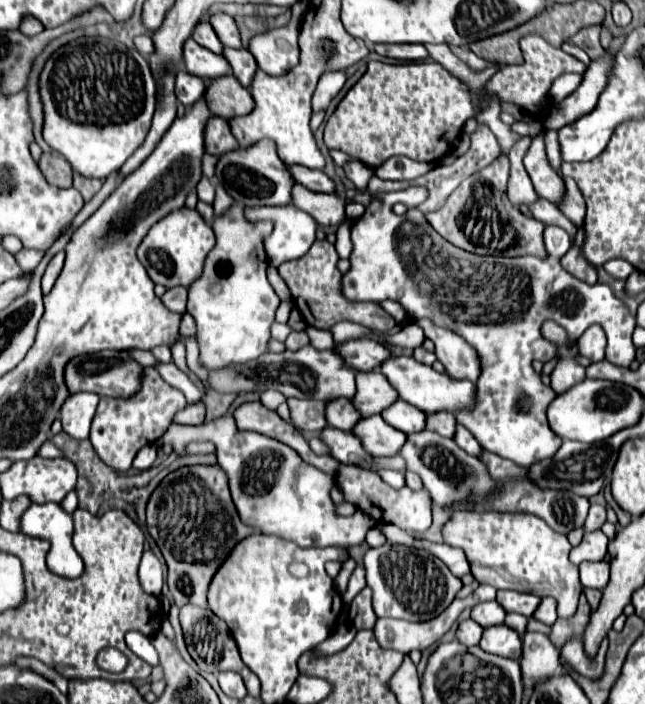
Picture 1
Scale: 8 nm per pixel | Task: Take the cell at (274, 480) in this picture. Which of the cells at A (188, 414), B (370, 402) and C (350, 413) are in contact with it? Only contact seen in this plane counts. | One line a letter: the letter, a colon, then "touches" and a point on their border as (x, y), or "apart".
A: touches (188, 424)
B: apart
C: apart

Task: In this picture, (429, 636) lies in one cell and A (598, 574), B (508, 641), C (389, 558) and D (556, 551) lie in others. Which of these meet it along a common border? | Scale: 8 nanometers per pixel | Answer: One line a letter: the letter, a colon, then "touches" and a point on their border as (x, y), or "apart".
A: apart
B: apart
C: touches (418, 621)
D: touches (489, 584)

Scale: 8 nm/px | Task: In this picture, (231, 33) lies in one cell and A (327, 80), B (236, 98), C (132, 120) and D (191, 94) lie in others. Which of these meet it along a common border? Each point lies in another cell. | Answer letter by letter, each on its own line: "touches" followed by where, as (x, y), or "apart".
A: apart
B: apart
C: apart
D: apart

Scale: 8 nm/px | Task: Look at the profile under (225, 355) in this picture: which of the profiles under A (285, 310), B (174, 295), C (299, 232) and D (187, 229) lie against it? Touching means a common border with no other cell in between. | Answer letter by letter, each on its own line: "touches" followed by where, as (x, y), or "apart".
A: touches (275, 311)
B: touches (187, 299)
C: touches (268, 237)
D: touches (210, 249)

